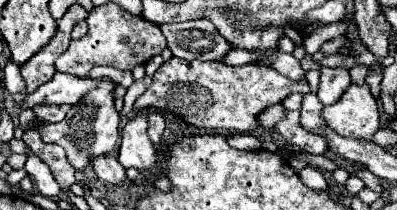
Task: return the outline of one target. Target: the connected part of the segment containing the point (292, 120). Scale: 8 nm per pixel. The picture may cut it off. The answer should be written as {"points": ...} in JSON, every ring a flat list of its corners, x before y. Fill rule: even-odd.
{"points":[[287,112,287,116,283,120,279,120,279,124,275,128,295,150,313,152,313,154,327,152,327,142,321,136,315,136,315,134,303,130,303,126,299,124,299,112]]}

